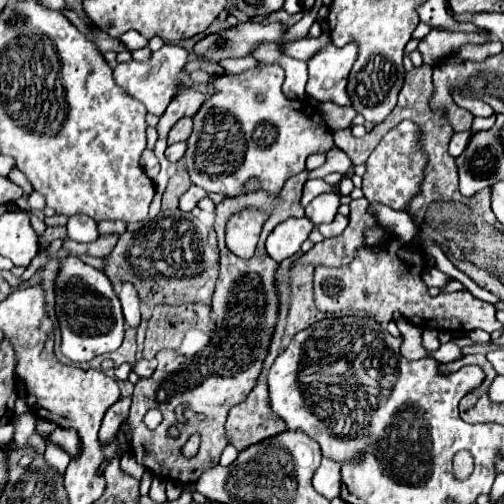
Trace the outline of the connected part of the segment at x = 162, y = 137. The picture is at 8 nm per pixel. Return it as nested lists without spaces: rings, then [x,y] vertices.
[[[181,85],[181,89],[177,89],[179,93],[171,99],[167,111],[161,115],[161,119],[157,124],[158,139],[153,147],[153,153],[161,164],[160,172],[158,176],[153,180],[156,192],[164,193],[169,176],[167,170],[170,166],[170,161],[165,157],[165,150],[167,148],[167,133],[169,129],[181,119],[181,117],[193,117],[193,113],[197,113],[197,109],[201,107],[201,101],[205,101],[205,95],[199,93],[197,89],[193,87],[187,87],[187,85]]]

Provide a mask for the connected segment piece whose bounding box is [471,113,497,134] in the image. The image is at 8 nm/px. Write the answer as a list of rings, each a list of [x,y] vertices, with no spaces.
[[[493,113],[488,118],[475,117],[471,129],[471,133],[476,133],[477,131],[483,131],[490,129],[495,124],[497,119],[497,113]]]

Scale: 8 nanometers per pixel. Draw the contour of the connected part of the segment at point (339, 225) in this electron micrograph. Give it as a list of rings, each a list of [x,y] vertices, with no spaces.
[[[337,215],[331,223],[327,223],[327,225],[319,225],[317,229],[323,233],[323,237],[335,237],[335,235],[341,235],[343,231],[345,231],[345,227],[347,227],[347,217],[343,217],[343,215]]]

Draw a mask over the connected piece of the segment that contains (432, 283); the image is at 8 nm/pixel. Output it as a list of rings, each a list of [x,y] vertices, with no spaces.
[[[433,267],[433,269],[427,269],[423,273],[423,281],[425,281],[427,287],[443,287],[449,281],[449,275],[445,275],[445,273],[441,273],[439,269]]]

